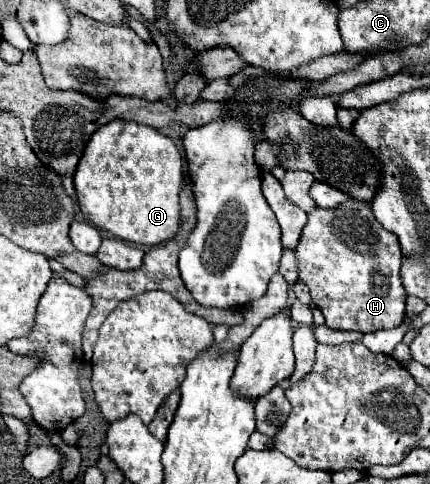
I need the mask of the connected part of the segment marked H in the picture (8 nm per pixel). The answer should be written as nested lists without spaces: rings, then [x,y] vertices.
[[[349,199],[337,209],[311,211],[307,215],[307,225],[303,227],[303,233],[295,251],[299,261],[299,279],[309,285],[311,301],[321,309],[325,317],[325,325],[329,329],[373,333],[379,329],[397,327],[405,319],[407,293],[399,277],[403,253],[399,249],[397,237],[391,231],[381,227],[381,223],[371,213],[369,203]]]

